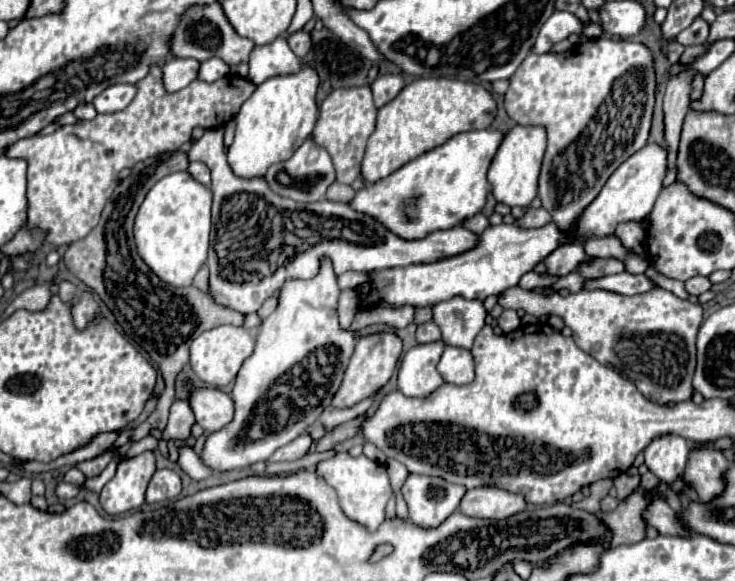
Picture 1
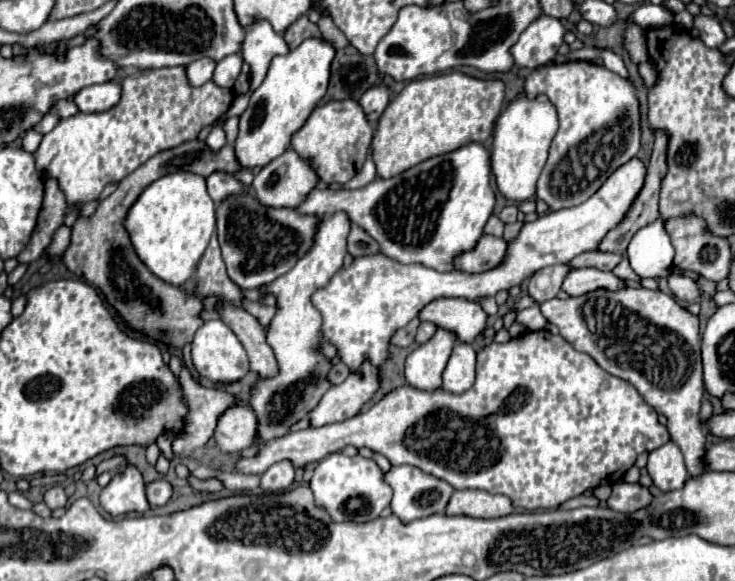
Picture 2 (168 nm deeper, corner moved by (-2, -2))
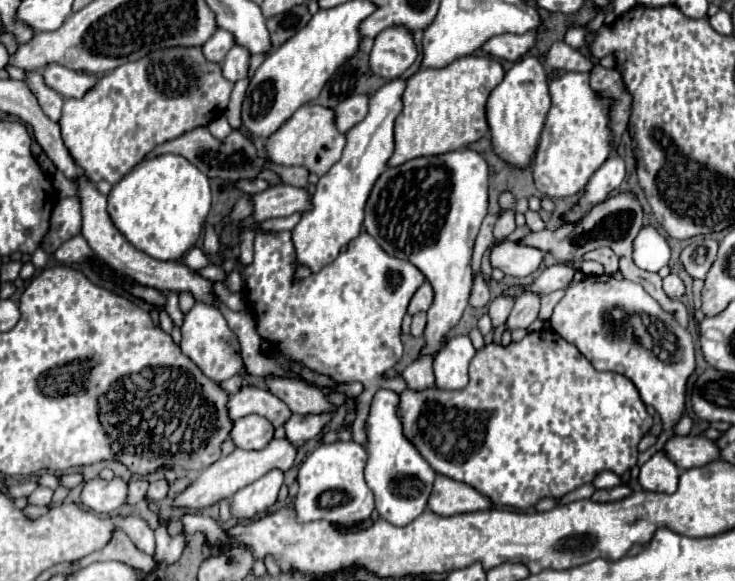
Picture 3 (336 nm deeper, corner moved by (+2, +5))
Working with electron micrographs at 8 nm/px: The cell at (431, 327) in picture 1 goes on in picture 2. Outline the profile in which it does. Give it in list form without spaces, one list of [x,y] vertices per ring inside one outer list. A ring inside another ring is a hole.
[[[422,322],[420,328],[418,328],[418,334],[416,334],[416,342],[418,342],[418,344],[428,342],[428,340],[434,336],[434,332],[436,332],[436,326],[434,326],[434,324],[430,324],[430,322]]]

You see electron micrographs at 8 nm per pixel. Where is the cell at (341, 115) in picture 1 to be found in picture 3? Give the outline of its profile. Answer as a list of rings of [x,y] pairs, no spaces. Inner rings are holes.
[[[302,105],[276,133],[272,133],[264,151],[276,165],[302,165],[310,173],[324,175],[342,155],[346,137],[334,127],[334,113],[322,105]]]

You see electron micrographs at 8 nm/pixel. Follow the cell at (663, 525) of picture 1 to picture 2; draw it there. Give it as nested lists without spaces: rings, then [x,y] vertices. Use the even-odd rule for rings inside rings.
[[[616,482],[612,486],[612,496],[608,498],[608,506],[616,512],[636,512],[646,506],[650,506],[650,500],[654,496],[650,490],[642,484],[628,484],[628,482]]]

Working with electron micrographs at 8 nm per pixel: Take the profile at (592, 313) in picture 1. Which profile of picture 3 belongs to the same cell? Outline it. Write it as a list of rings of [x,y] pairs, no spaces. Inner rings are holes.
[[[590,275],[584,277],[578,283],[572,283],[562,297],[562,301],[554,307],[554,313],[550,317],[552,329],[566,339],[568,343],[576,345],[578,351],[592,363],[594,369],[598,371],[614,371],[620,375],[626,375],[638,389],[640,399],[646,405],[652,405],[660,417],[662,417],[662,435],[658,437],[656,444],[647,451],[640,453],[637,465],[641,467],[662,445],[674,435],[674,425],[684,413],[684,397],[686,397],[686,379],[694,371],[694,343],[692,335],[678,325],[678,321],[666,313],[658,301],[654,301],[642,285],[632,283],[628,279],[618,281],[612,275]]]

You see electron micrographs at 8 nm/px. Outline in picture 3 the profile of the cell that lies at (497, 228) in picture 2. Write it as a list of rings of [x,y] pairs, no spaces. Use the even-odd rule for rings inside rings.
[[[506,209],[498,215],[496,225],[494,225],[494,237],[496,239],[504,239],[506,235],[510,235],[516,229],[516,221],[514,221],[514,211]]]

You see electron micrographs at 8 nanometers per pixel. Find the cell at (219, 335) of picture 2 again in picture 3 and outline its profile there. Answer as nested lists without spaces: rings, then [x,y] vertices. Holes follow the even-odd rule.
[[[196,301],[196,305],[184,315],[182,323],[182,341],[180,349],[186,357],[190,357],[206,377],[214,381],[226,381],[232,375],[238,375],[242,369],[242,351],[238,337],[228,327],[224,315],[214,305],[202,305],[202,301]]]

